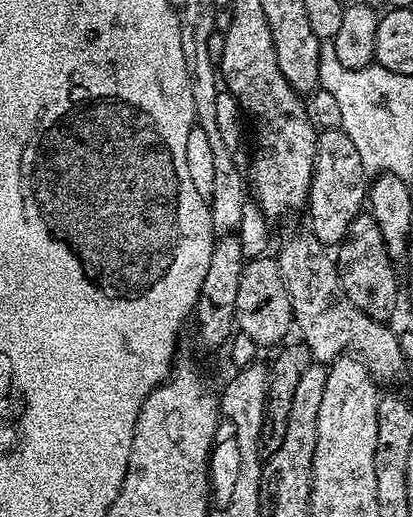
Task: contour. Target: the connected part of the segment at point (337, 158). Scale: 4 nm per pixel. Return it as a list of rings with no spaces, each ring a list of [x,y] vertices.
[[[323,129],[316,139],[316,155],[314,156],[314,170],[310,180],[310,196],[308,198],[308,214],[310,213],[309,232],[314,234],[320,243],[327,247],[337,247],[344,239],[352,219],[363,212],[368,201],[368,174],[364,163],[360,163],[360,154],[356,152],[356,146],[352,139],[340,129]]]

